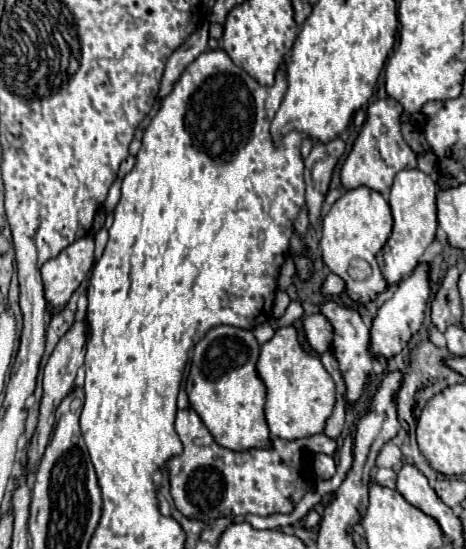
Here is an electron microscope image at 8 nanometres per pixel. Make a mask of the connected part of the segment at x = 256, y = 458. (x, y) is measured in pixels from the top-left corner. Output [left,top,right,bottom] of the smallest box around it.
[168,409,336,521]

